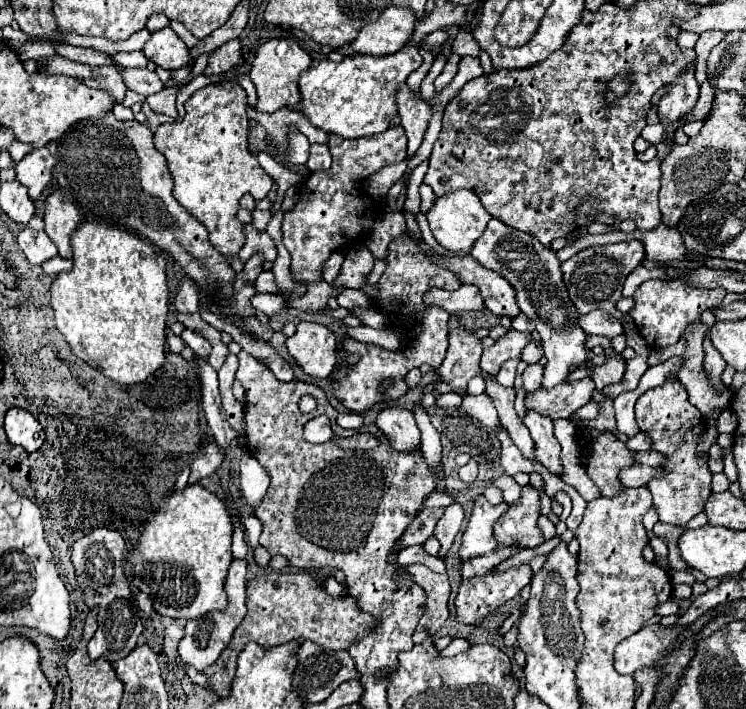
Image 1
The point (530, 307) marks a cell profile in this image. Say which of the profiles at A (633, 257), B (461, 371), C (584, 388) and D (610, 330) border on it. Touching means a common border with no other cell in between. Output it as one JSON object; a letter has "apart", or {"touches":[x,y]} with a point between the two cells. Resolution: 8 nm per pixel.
{"A":{"touches":[567,290]},"B":"apart","C":{"touches":[554,386]},"D":{"touches":[581,327]}}

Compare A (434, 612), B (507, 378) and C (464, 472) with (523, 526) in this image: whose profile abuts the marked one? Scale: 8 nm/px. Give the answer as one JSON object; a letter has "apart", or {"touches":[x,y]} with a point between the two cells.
{"A":"apart","B":"apart","C":"apart"}

